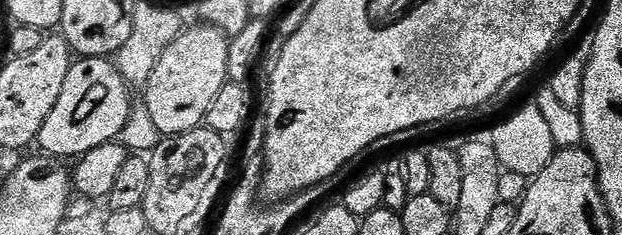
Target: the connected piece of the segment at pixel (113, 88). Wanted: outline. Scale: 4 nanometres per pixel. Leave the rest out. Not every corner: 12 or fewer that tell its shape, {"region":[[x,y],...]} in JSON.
{"region":[[114,60],[72,62],[39,132],[50,158],[114,142],[130,91]]}

